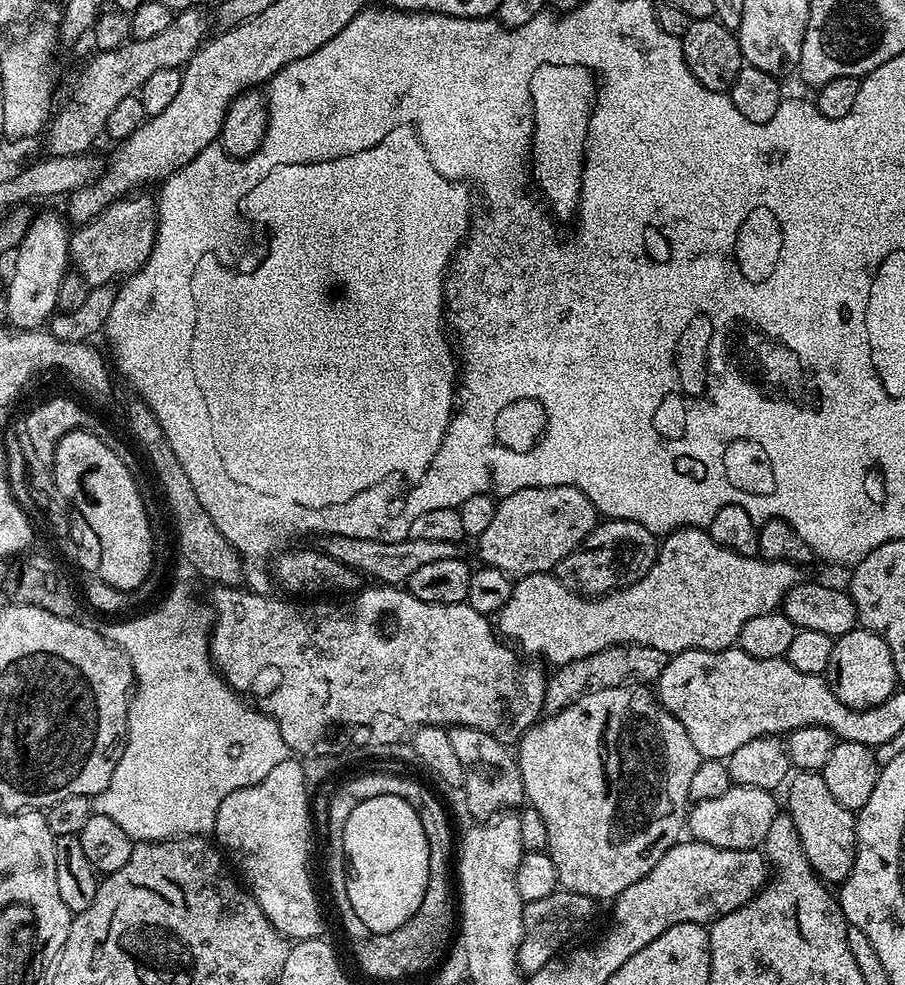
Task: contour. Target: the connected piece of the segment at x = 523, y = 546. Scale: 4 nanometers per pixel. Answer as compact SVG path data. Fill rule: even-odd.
M542 486L541 488L527 488L518 490L514 494L503 497L494 510L494 518L490 526L482 530L478 538L480 544L481 565L502 570L513 578L538 574L539 572L551 573L562 558L571 552L596 529L598 513L595 506L574 486Z

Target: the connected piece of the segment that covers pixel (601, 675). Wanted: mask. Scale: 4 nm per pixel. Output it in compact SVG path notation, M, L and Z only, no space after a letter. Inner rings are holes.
M613 644L611 648L596 654L590 654L581 660L561 664L556 673L548 676L548 685L544 695L544 712L561 712L570 706L581 694L594 688L609 688L619 684L651 685L660 679L662 670L668 665L669 653L654 648L644 648L640 644Z

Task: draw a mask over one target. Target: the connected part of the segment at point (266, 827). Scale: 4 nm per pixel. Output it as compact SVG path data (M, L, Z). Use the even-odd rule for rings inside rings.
M290 758L274 766L258 783L226 794L222 806L218 806L214 829L215 843L240 859L239 875L258 906L262 906L262 914L292 942L325 935L320 904L308 873L308 843L312 840L308 792L303 763L295 764L295 759Z

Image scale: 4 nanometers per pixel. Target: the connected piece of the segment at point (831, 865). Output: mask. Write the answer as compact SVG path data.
M797 771L787 781L787 788L786 811L790 818L794 818L798 838L802 838L804 857L821 880L832 886L843 884L856 857L856 816L846 806L842 806L842 802L834 799L820 772Z

